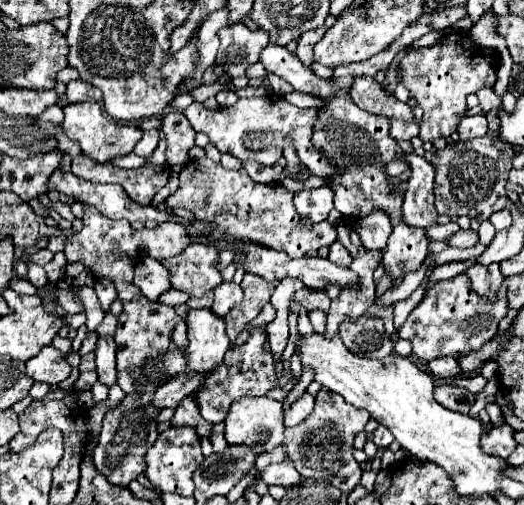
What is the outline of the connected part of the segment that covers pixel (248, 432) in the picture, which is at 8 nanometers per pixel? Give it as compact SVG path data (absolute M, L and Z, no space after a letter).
M242 397L232 403L228 417L224 419L226 441L232 443L264 443L266 449L274 449L284 439L282 403L270 397Z

